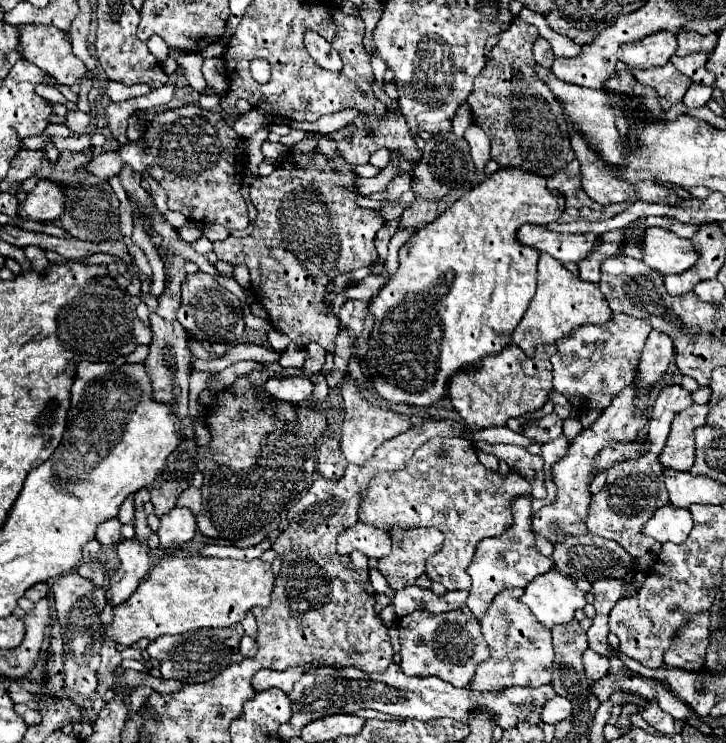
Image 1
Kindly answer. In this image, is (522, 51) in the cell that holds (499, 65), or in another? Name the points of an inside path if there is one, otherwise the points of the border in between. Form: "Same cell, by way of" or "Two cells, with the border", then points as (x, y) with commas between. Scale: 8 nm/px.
Same cell, by way of (510, 58)

